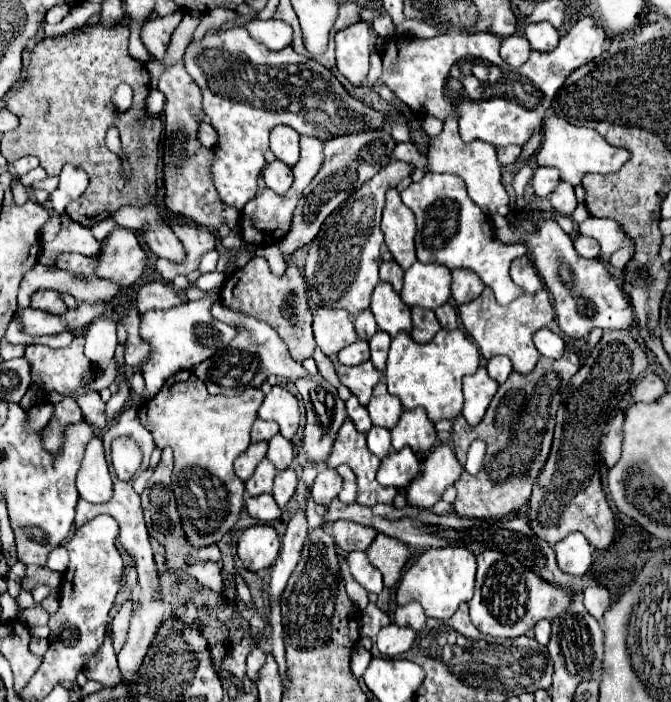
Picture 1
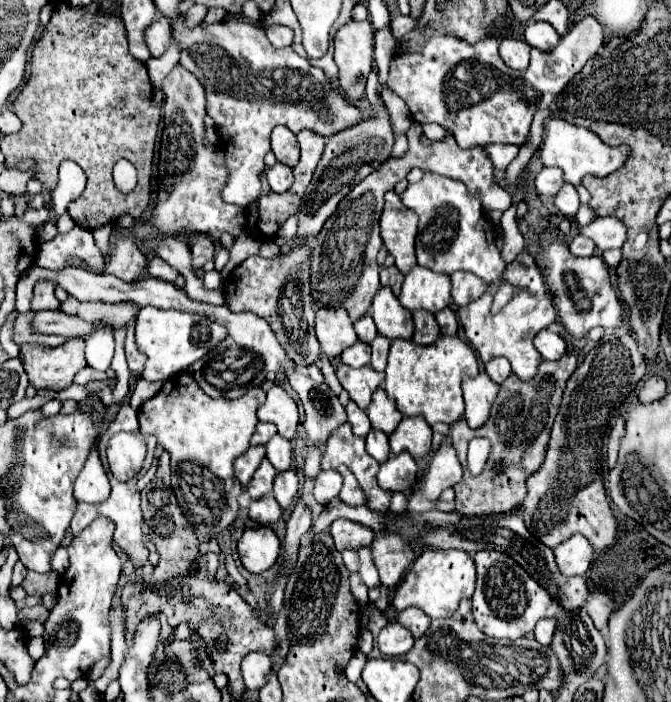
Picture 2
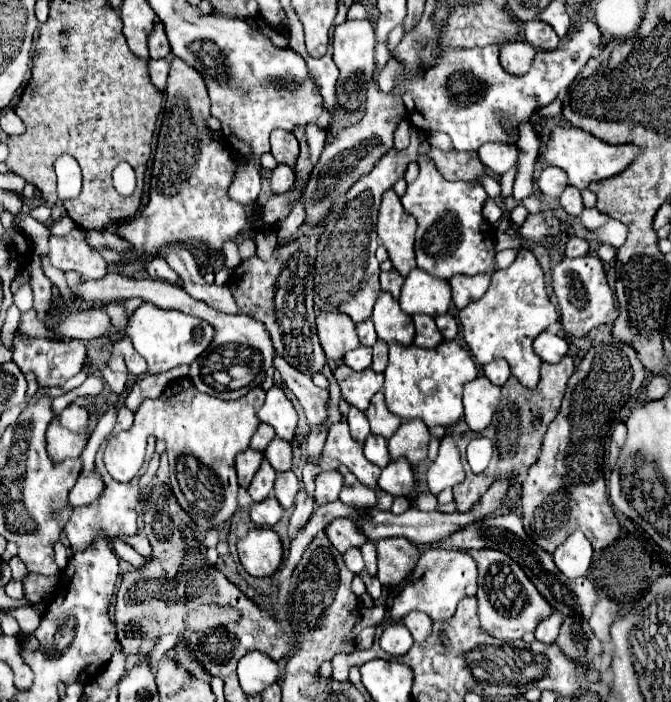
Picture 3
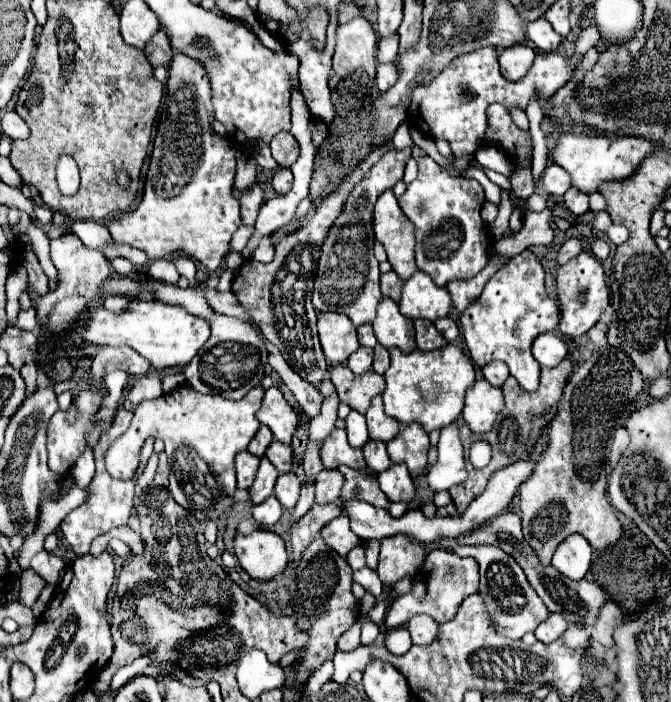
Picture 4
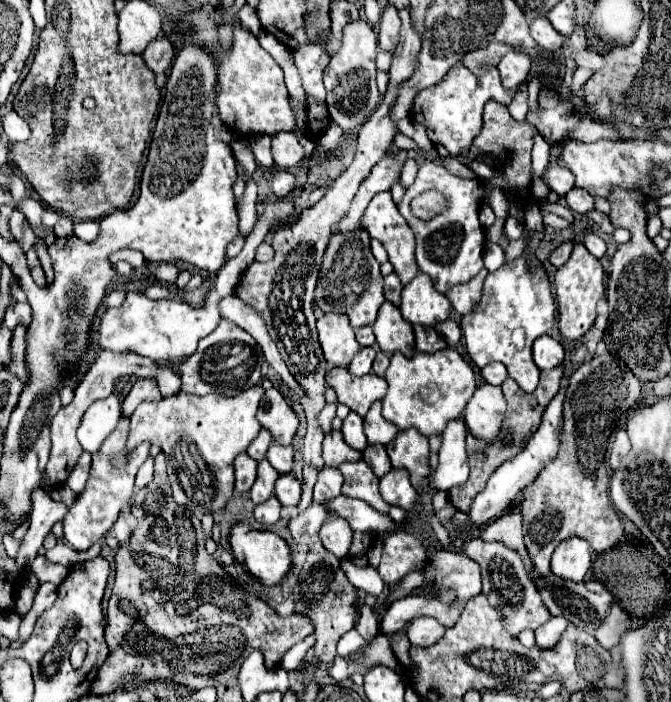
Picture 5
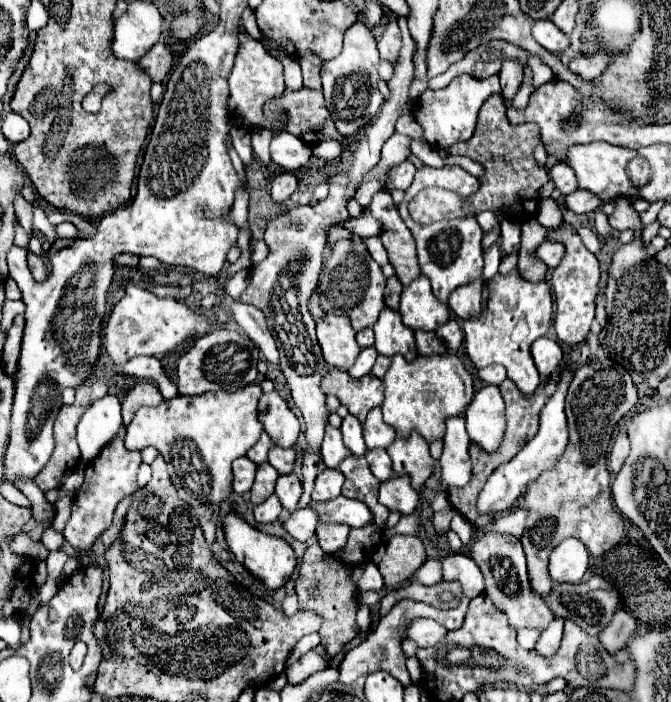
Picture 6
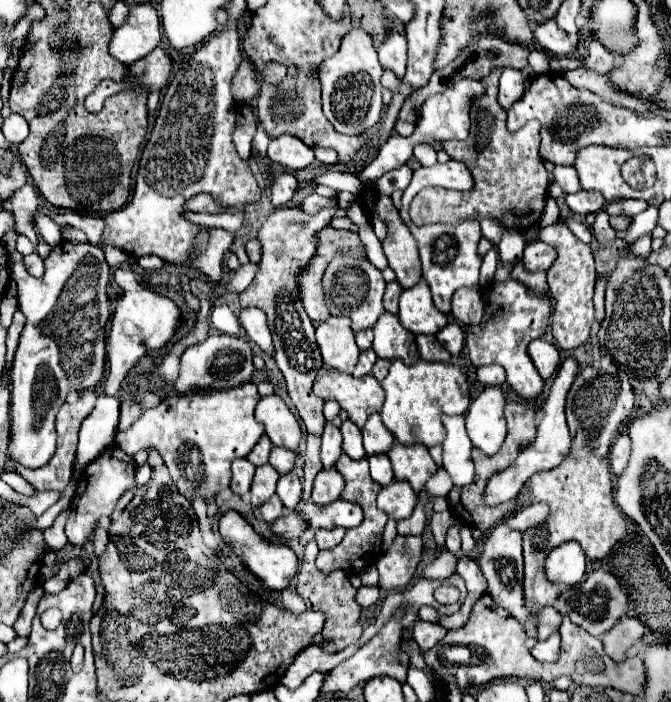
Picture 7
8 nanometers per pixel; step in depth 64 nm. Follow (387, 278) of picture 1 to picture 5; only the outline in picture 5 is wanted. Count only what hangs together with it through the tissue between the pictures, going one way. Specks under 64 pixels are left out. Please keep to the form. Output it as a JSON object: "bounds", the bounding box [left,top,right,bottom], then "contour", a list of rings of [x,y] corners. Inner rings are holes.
{"bounds":[384,272,402,304],"contour":[[[392,272],[388,276],[384,276],[384,296],[386,300],[390,300],[392,304],[400,304],[400,292],[402,292],[402,282],[400,278]]]}

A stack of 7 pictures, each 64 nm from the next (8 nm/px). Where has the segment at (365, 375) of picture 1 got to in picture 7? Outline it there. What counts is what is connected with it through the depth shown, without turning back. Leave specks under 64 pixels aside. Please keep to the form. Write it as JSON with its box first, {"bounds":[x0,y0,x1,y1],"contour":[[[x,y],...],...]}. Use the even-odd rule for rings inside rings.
{"bounds":[314,370,384,428],"contour":[[[328,370],[314,382],[314,392],[322,400],[338,400],[340,408],[344,408],[350,420],[362,428],[366,418],[372,412],[378,412],[384,404],[384,390],[380,382],[368,374],[362,378],[354,378],[344,372]]]}

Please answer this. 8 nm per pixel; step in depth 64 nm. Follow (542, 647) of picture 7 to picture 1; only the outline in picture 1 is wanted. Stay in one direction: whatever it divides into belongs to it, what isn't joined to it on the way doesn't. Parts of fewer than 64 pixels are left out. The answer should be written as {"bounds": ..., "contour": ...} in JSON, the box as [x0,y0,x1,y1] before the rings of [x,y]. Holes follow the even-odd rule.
{"bounds":[534,620,550,644],"contour":[[[542,620],[534,626],[534,632],[536,632],[536,640],[540,644],[548,644],[548,638],[550,638],[550,622],[548,620]]]}

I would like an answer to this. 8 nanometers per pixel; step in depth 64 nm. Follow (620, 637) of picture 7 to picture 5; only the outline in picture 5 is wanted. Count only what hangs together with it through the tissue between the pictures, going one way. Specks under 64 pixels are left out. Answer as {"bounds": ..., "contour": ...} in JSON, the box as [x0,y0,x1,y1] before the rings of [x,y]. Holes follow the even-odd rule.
{"bounds":[594,604,630,650],"contour":[[[612,604],[612,608],[608,610],[608,616],[604,618],[604,624],[600,624],[600,628],[594,632],[594,638],[606,650],[610,650],[620,642],[622,632],[626,632],[628,628],[630,628],[630,618],[618,604]]]}

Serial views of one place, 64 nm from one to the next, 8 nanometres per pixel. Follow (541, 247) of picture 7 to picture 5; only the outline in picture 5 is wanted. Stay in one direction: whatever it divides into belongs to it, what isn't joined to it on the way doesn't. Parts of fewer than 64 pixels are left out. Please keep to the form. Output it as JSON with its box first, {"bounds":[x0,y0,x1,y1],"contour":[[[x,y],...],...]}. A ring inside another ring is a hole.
{"bounds":[550,240,574,268],"contour":[[[572,240],[560,244],[558,248],[554,248],[554,250],[550,252],[550,262],[552,262],[556,268],[560,268],[562,264],[568,262],[568,258],[570,258],[570,254],[572,254],[572,248],[574,248],[574,242],[572,242]]]}

